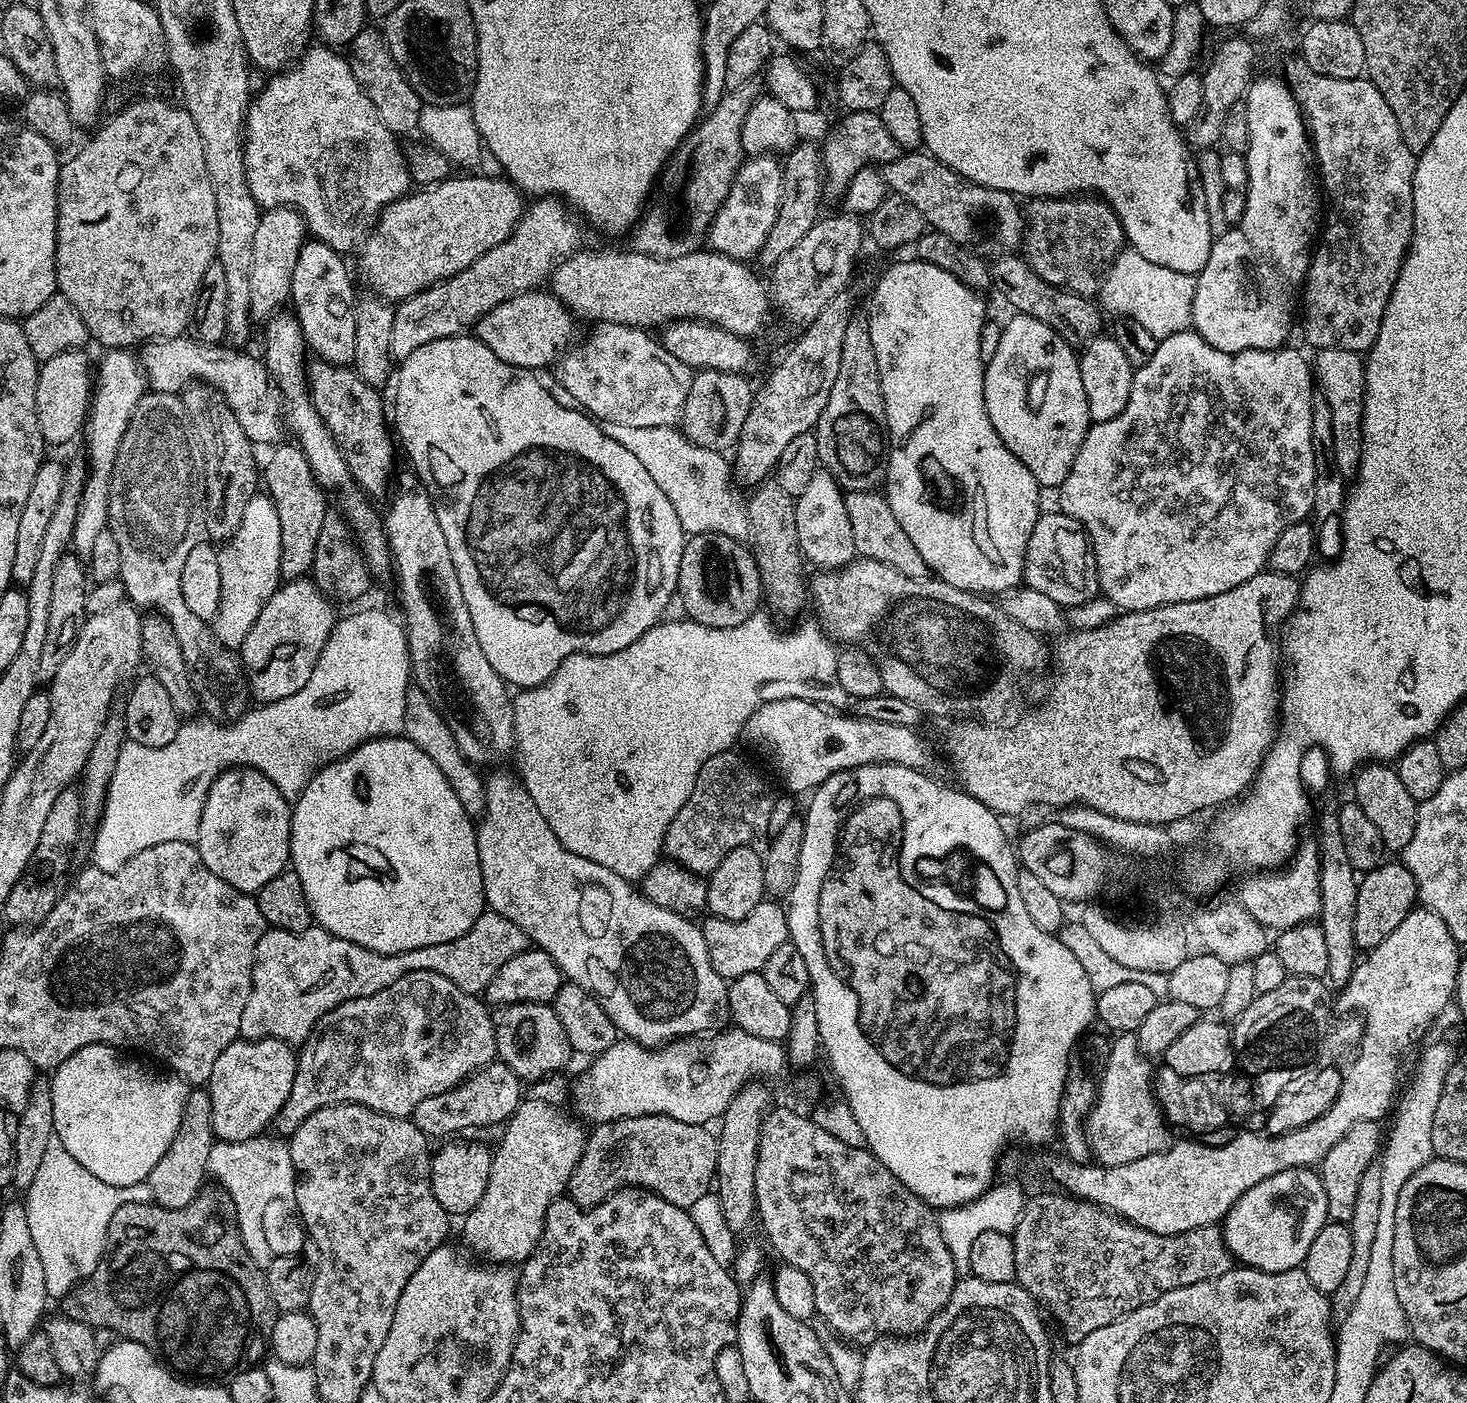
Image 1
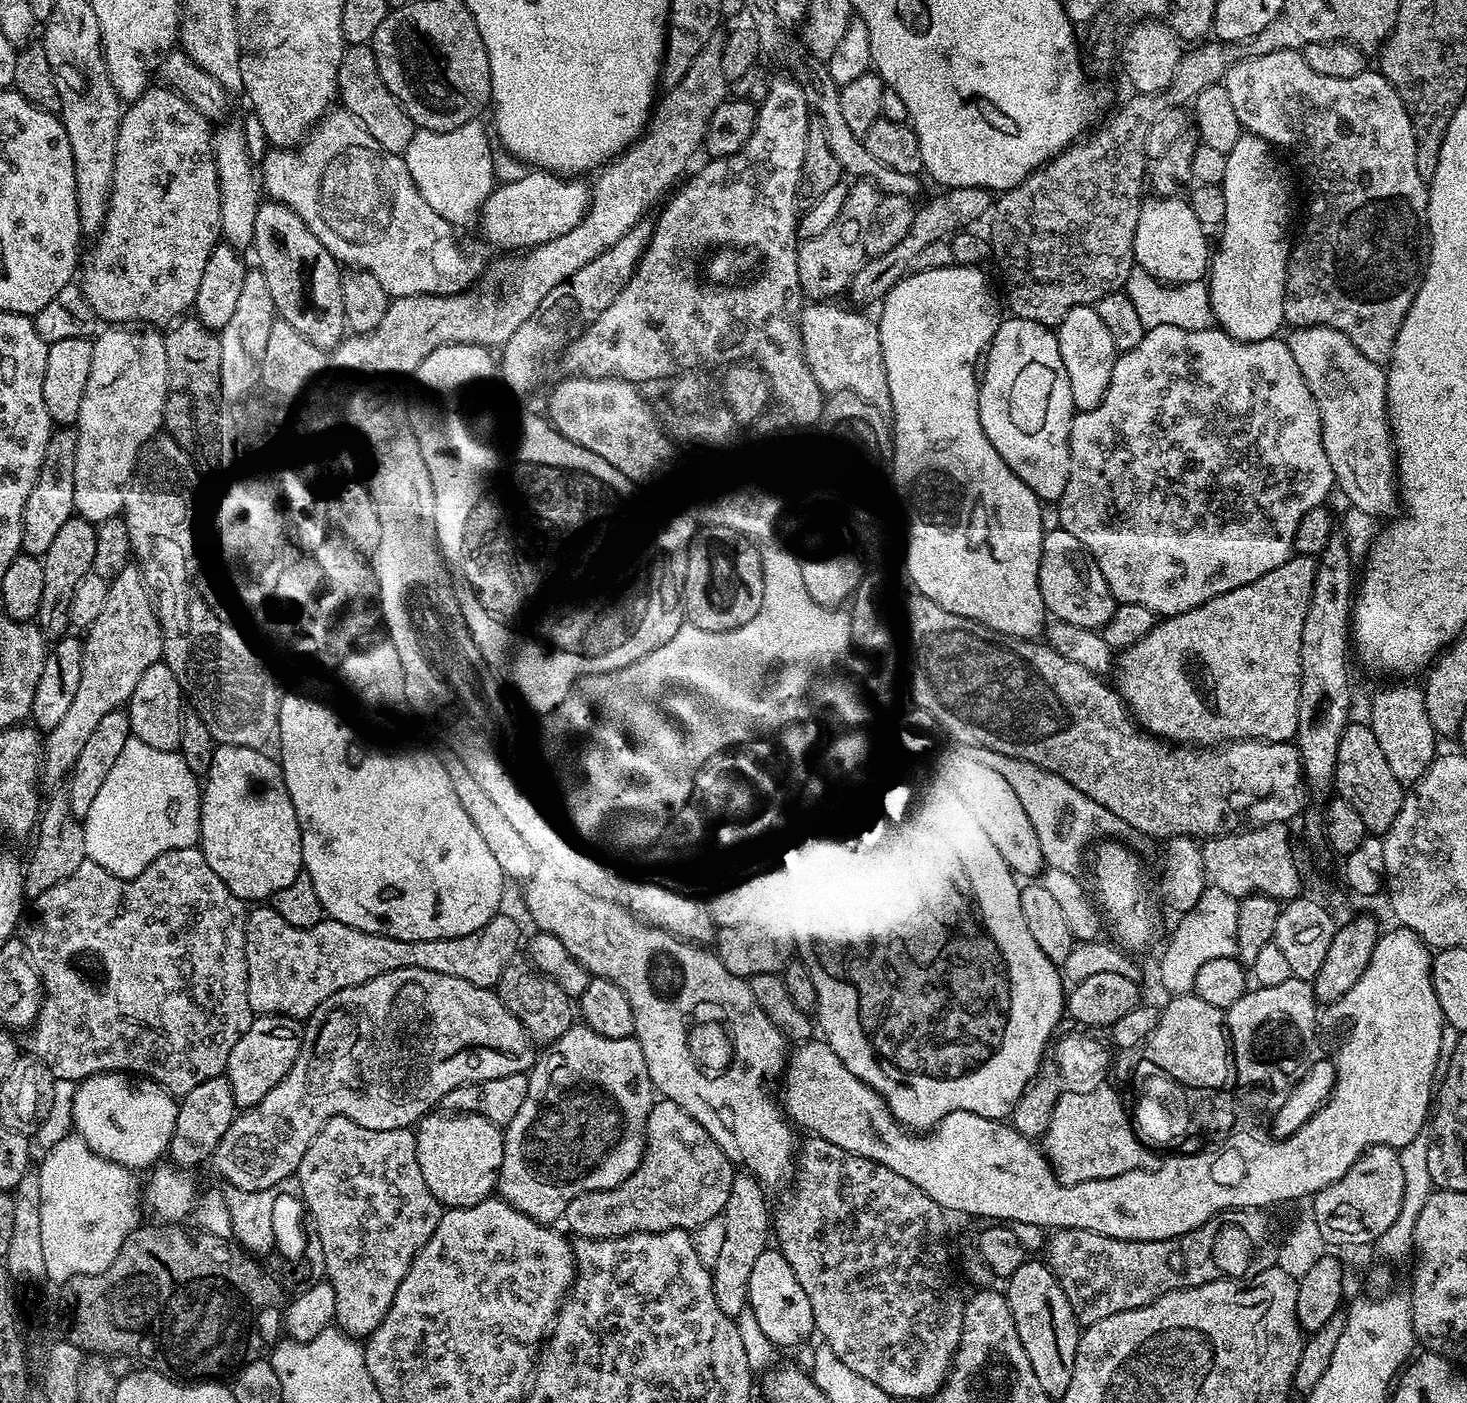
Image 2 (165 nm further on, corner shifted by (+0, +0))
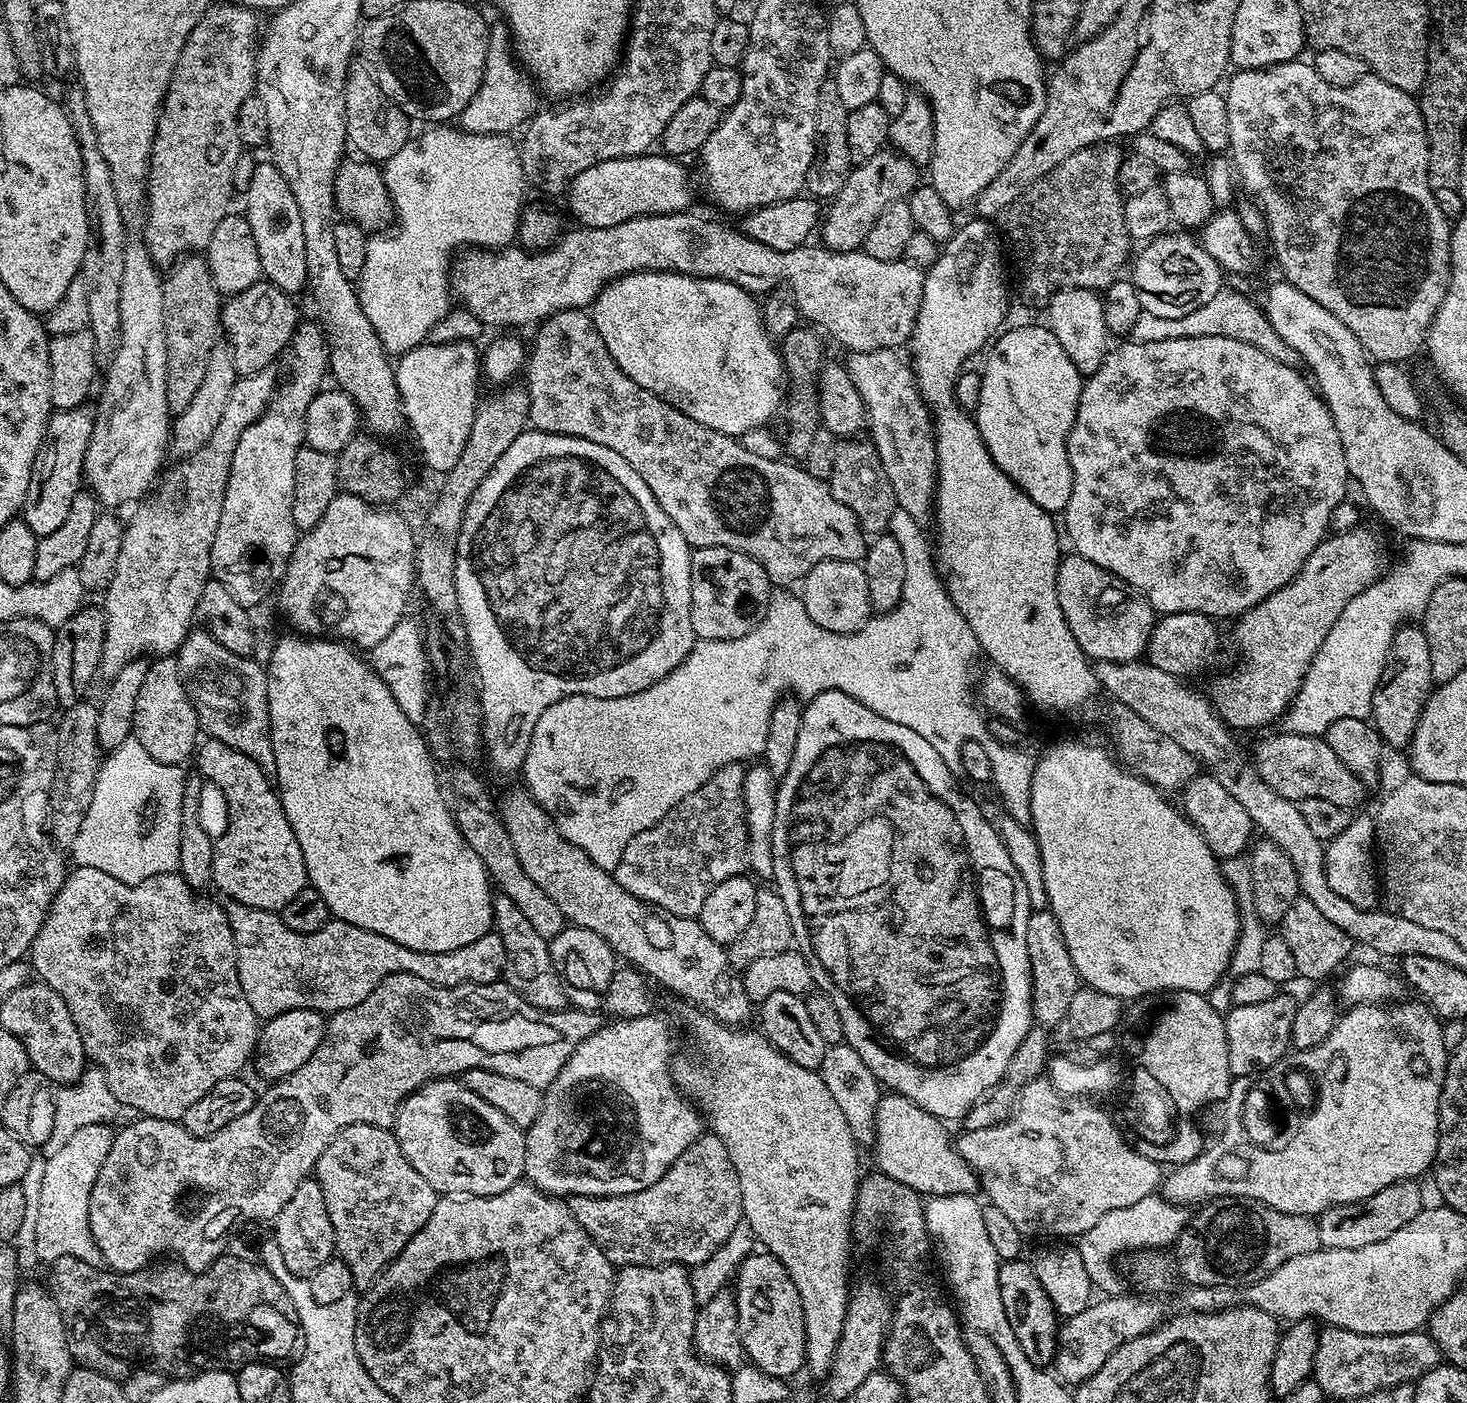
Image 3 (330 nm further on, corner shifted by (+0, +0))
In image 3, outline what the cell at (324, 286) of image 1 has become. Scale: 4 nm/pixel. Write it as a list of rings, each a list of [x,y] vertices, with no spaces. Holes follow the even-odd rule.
[[[271,162],[260,164],[248,180],[248,193],[244,196],[250,230],[254,230],[254,242],[258,242],[258,258],[263,279],[278,286],[284,292],[304,292],[308,283],[306,274],[306,241],[302,239],[302,214],[286,178]]]

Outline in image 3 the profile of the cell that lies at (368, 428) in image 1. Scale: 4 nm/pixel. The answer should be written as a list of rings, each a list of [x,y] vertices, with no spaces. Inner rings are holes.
[[[261,279],[254,286],[250,286],[245,292],[238,296],[229,296],[223,301],[220,309],[220,323],[226,343],[232,350],[232,361],[236,367],[237,377],[258,374],[264,368],[273,367],[276,355],[289,347],[292,335],[296,333],[302,318],[296,314],[296,304],[289,293],[284,292],[278,286],[269,284],[267,280]]]

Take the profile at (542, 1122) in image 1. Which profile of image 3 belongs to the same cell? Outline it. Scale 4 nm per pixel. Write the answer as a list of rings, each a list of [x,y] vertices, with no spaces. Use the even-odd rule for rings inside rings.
[[[659,1014],[634,1018],[633,1020],[613,1019],[612,1025],[601,1026],[586,1042],[582,1042],[574,1050],[558,1074],[558,1078],[547,1088],[543,1089],[544,1101],[540,1107],[538,1118],[527,1128],[524,1134],[526,1142],[526,1160],[524,1162],[524,1176],[527,1183],[532,1184],[539,1192],[547,1192],[550,1196],[571,1198],[573,1196],[625,1196],[646,1190],[674,1166],[674,1162],[689,1146],[702,1135],[702,1116],[699,1111],[686,1099],[683,1092],[676,1087],[672,1079],[672,1028]]]

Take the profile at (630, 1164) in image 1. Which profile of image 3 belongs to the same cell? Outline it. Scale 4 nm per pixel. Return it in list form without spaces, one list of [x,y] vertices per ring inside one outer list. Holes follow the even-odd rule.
[[[702,1134],[689,1148],[682,1150],[680,1157],[650,1186],[641,1192],[625,1196],[573,1196],[567,1201],[569,1210],[578,1218],[578,1226],[594,1238],[594,1242],[606,1254],[614,1266],[662,1266],[663,1264],[682,1264],[695,1266],[706,1262],[730,1233],[734,1226],[744,1219],[742,1210],[742,1186],[738,1182],[738,1170],[730,1162],[726,1146],[717,1136]]]

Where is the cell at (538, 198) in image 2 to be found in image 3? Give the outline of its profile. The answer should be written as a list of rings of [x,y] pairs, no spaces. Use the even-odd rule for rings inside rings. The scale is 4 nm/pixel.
[[[667,154],[652,156],[631,156],[598,162],[590,166],[590,170],[582,170],[582,174],[575,176],[566,189],[568,208],[576,219],[577,225],[585,228],[609,228],[618,226],[630,218],[639,216],[673,216],[675,212],[683,212],[689,207],[692,200],[692,188],[688,185],[688,172],[683,168],[679,159]]]

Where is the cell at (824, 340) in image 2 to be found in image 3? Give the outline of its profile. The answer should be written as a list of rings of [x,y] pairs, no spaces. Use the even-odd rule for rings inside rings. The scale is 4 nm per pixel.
[[[883,348],[877,352],[853,352],[846,360],[846,367],[850,378],[854,382],[854,386],[858,390],[858,394],[864,403],[864,415],[866,417],[866,428],[870,435],[870,443],[876,448],[878,458],[882,458],[882,470],[886,470],[886,478],[890,478],[890,486],[894,486],[894,498],[899,508],[906,510],[906,514],[911,514],[914,522],[927,525],[934,516],[934,501],[936,499],[936,426],[932,418],[932,409],[928,407],[928,403],[922,398],[920,387],[916,385],[916,373],[912,371],[909,361],[900,357],[899,351]]]

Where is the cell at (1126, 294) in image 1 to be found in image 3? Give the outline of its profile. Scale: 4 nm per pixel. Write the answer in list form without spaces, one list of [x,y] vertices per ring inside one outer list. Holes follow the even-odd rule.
[[[1221,286],[1218,294],[1206,302],[1206,306],[1198,306],[1198,310],[1190,314],[1182,314],[1182,318],[1158,318],[1158,314],[1150,314],[1143,311],[1134,322],[1134,330],[1131,339],[1138,342],[1166,342],[1174,338],[1234,338],[1238,342],[1246,342],[1274,358],[1274,362],[1282,362],[1282,366],[1290,366],[1295,372],[1305,371],[1304,359],[1294,346],[1287,344],[1278,335],[1278,330],[1270,322],[1268,315],[1264,313],[1263,307],[1256,304],[1244,292],[1236,288]]]

